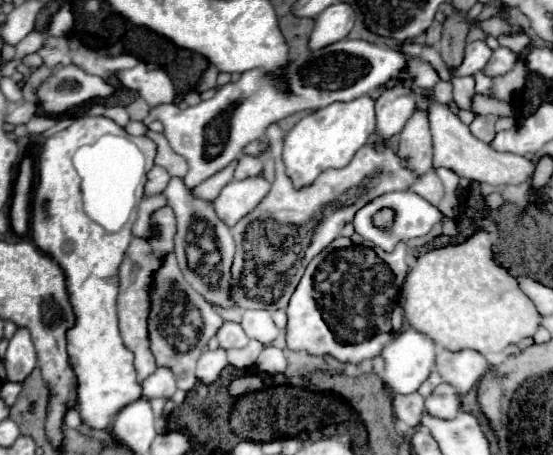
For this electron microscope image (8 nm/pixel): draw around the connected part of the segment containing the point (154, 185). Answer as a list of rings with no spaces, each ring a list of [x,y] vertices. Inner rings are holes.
[[[154,165],[150,171],[148,171],[148,181],[146,181],[146,195],[154,195],[154,193],[162,193],[166,189],[170,181],[170,173],[160,167],[160,165]]]

